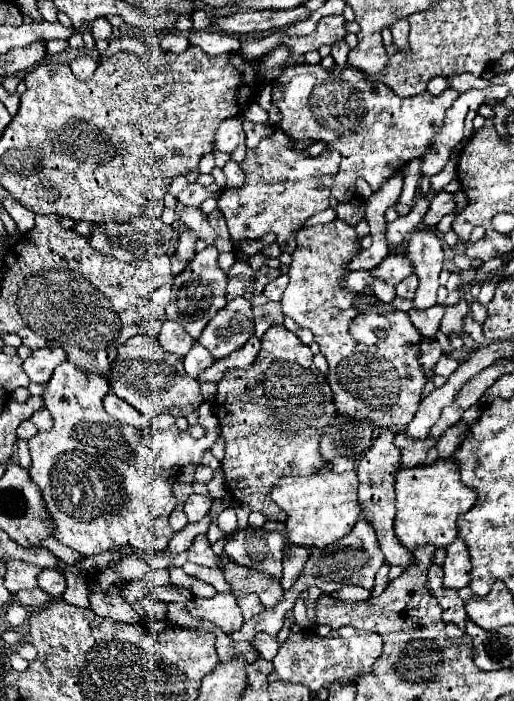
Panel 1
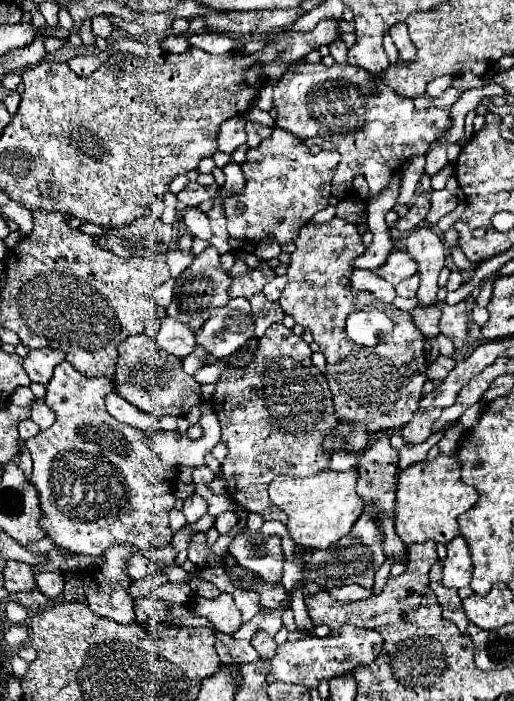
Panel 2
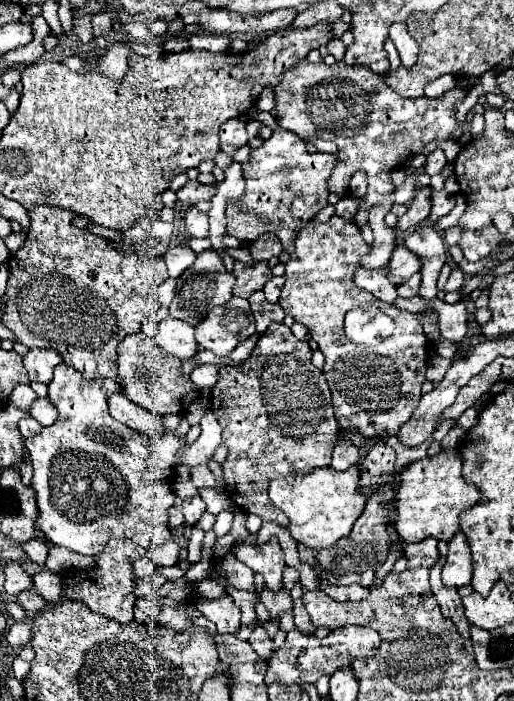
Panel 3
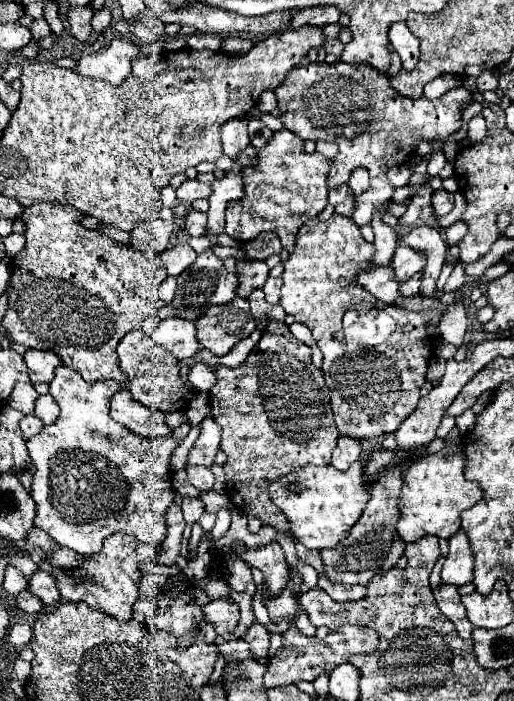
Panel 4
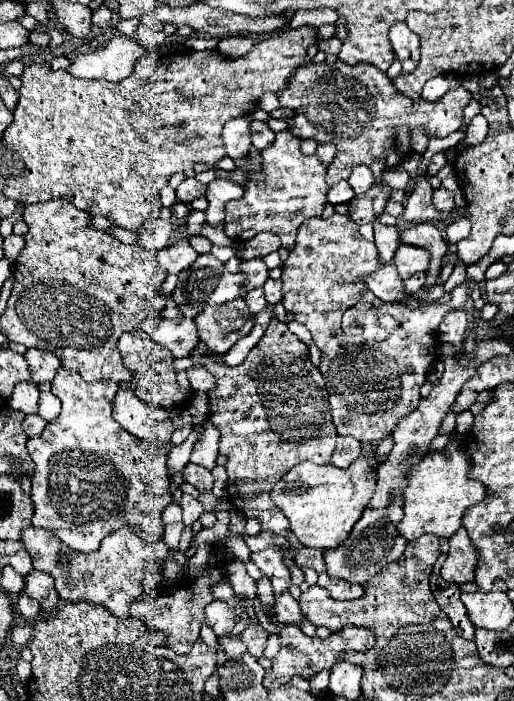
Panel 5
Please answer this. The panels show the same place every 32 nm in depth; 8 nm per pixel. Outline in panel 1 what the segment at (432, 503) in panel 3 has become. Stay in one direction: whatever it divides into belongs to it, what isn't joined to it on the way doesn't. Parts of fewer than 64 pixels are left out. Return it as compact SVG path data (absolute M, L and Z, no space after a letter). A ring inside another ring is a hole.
M438 458L434 464L402 468L396 474L396 536L408 550L420 544L446 548L456 536L456 518L476 502L476 492L462 484L458 462L454 458Z

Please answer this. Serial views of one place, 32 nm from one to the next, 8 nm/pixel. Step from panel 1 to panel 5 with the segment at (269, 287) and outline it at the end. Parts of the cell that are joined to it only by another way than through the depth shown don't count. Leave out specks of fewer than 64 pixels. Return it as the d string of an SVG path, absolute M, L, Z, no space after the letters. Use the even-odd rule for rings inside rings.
M270 278L270 280L264 284L264 296L266 296L266 300L268 300L270 304L282 302L282 282Z

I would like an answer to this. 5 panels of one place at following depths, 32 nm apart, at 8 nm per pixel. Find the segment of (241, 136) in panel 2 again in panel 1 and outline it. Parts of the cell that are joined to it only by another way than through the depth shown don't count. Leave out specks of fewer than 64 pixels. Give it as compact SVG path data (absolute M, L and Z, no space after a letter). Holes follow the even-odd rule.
M238 116L224 120L224 124L220 124L220 128L216 132L214 142L216 142L216 150L232 154L236 150L236 146L246 142L246 134L242 130L242 120Z

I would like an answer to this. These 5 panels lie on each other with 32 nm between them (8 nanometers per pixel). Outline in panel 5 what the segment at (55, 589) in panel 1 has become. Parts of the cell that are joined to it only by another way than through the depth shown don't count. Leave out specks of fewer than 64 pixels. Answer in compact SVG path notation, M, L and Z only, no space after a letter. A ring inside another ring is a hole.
M30 572L26 578L26 584L24 584L24 590L22 594L30 596L32 600L36 600L40 604L40 610L44 612L52 612L52 608L56 608L58 604L58 592L54 590L54 580L52 576L44 574L44 572Z

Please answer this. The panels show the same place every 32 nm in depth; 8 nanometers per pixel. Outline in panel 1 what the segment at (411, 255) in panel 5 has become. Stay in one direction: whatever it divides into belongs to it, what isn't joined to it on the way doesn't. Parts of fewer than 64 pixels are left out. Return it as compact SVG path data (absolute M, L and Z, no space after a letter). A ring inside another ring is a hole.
M392 252L382 264L380 268L374 268L372 274L392 286L400 284L404 278L412 276L414 274L414 266L412 262L408 260L406 254L400 254L400 252Z

